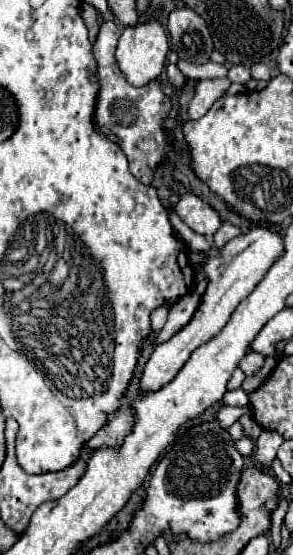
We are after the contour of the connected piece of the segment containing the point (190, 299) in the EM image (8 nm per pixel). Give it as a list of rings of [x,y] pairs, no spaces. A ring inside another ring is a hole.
[[[189,292],[187,296],[183,296],[181,300],[177,300],[171,310],[169,310],[169,318],[165,322],[165,326],[161,328],[161,332],[153,334],[153,344],[161,344],[167,342],[177,330],[181,330],[193,316],[195,308],[199,306],[199,294],[197,292]]]

